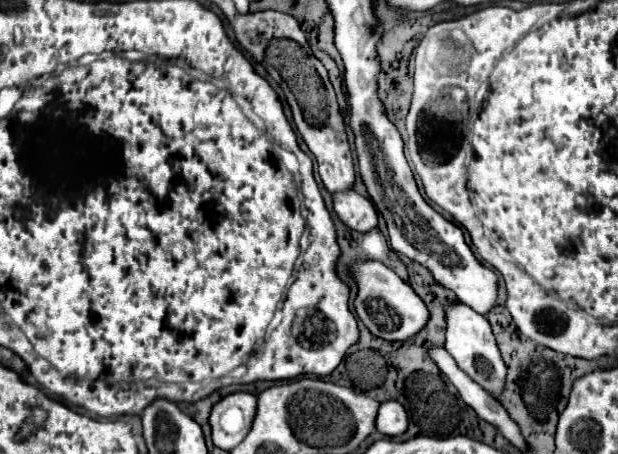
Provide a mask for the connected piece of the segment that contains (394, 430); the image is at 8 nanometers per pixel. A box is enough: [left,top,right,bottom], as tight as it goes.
[377,402,409,436]

